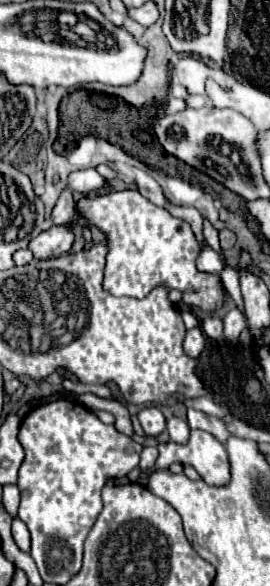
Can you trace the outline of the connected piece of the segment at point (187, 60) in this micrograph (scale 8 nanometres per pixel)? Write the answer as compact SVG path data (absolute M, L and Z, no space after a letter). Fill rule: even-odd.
M182 57L172 71L172 77L188 91L188 95L204 95L206 81L214 79L228 89L228 75L222 69L212 69L196 57Z

